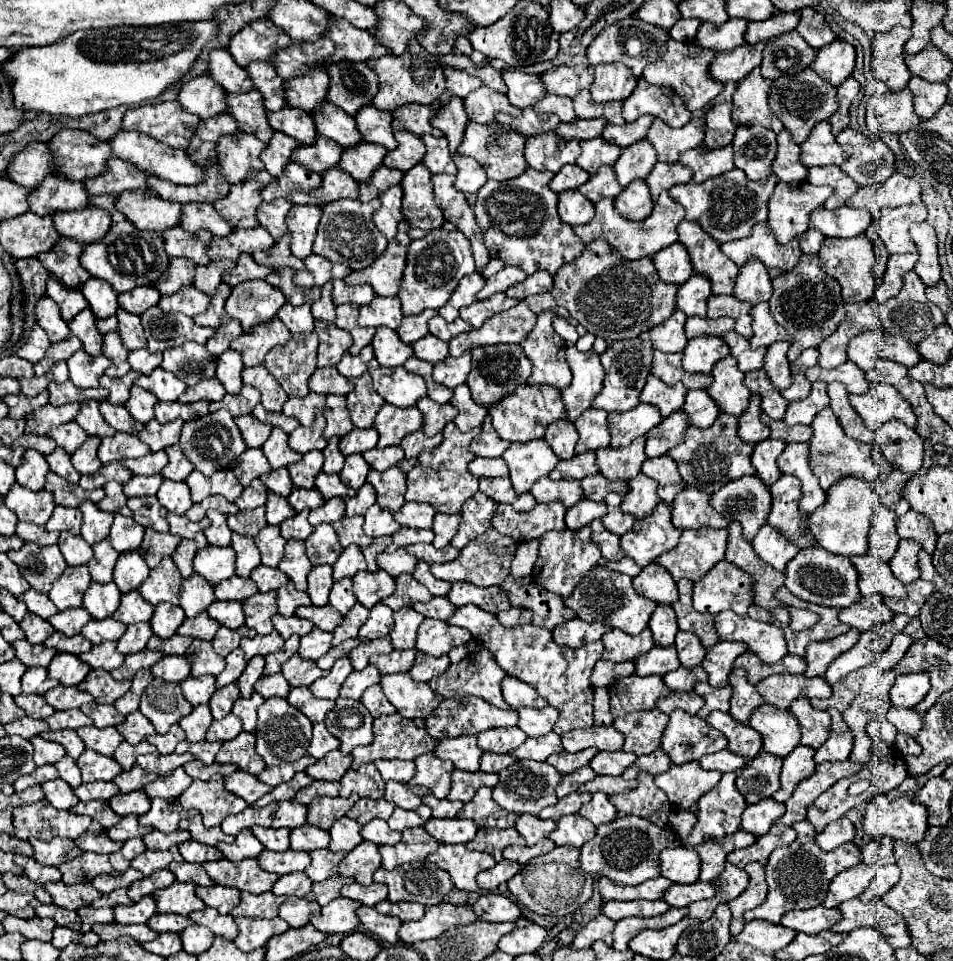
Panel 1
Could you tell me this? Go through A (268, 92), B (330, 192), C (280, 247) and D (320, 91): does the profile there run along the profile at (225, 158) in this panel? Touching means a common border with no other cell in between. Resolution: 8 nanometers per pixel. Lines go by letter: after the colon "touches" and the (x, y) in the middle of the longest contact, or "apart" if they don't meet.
A: apart
B: apart
C: apart
D: apart

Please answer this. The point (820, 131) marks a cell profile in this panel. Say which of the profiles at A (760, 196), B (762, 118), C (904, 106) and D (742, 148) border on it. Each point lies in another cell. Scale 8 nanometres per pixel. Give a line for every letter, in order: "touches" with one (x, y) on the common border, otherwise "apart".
A: apart
B: apart
C: apart
D: apart

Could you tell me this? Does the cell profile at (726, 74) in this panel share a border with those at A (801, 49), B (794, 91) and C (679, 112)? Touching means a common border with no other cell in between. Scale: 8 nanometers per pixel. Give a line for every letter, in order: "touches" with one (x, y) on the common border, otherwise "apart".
A: touches (762, 53)
B: apart
C: apart

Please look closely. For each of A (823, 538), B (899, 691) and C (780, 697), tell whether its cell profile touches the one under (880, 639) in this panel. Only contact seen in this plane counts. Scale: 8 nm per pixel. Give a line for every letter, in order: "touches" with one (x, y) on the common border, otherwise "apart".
A: apart
B: apart
C: touches (827, 681)

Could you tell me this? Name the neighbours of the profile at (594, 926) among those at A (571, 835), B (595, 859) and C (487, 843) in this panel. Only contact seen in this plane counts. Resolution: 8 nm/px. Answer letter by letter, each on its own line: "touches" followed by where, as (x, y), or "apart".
A: apart
B: apart
C: apart

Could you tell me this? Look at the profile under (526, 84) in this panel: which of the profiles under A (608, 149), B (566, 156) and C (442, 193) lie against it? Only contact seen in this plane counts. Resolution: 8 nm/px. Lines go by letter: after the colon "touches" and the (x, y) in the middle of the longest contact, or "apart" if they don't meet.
A: apart
B: apart
C: apart

